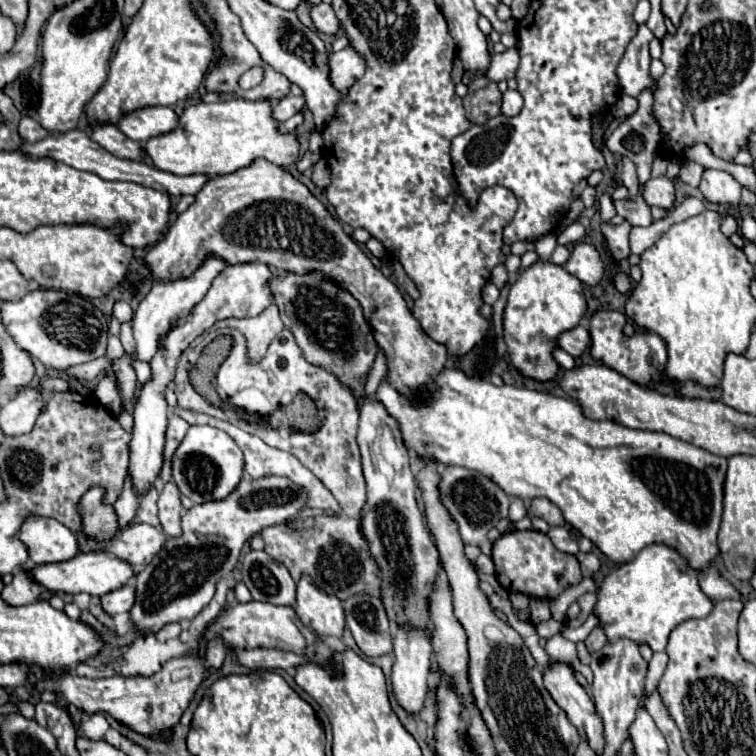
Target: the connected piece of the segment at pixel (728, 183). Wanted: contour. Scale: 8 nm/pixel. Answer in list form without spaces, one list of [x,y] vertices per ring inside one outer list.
[[[704,170],[700,190],[712,204],[728,204],[738,206],[740,204],[740,190],[742,186],[722,170]]]

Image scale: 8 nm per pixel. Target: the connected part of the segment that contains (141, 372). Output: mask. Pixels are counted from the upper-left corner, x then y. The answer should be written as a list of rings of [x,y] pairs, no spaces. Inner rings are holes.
[[[134,362],[134,370],[136,370],[138,382],[140,382],[142,386],[152,380],[152,370],[150,370],[150,366],[148,366],[146,362]]]

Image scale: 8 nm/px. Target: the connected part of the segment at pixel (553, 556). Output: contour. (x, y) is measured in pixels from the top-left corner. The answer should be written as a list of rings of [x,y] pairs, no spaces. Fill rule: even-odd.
[[[512,530],[512,532],[502,534],[502,538],[498,538],[494,542],[492,560],[496,566],[498,582],[508,592],[524,592],[528,596],[554,598],[564,588],[578,584],[582,580],[580,564],[578,564],[576,556],[556,550],[554,544],[550,542],[550,538],[536,530],[526,530],[526,532]]]

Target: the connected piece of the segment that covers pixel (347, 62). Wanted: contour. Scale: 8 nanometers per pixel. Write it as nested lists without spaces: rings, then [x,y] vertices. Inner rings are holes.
[[[346,46],[340,52],[330,54],[330,80],[338,90],[348,90],[352,82],[360,80],[364,76],[364,58],[352,50],[352,46]]]

